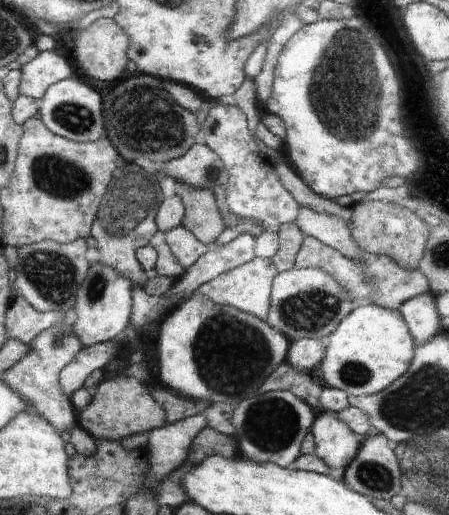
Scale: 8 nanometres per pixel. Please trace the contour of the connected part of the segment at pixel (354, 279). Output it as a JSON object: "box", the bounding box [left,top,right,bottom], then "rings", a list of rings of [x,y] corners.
{"box":[295,236,430,310],"rings":[[[305,236],[295,257],[295,267],[324,267],[350,294],[352,300],[368,297],[381,308],[396,310],[414,296],[430,291],[430,281],[422,270],[409,270],[396,263],[391,257],[374,255],[362,251],[359,258],[345,256],[344,253],[319,240]]]}

